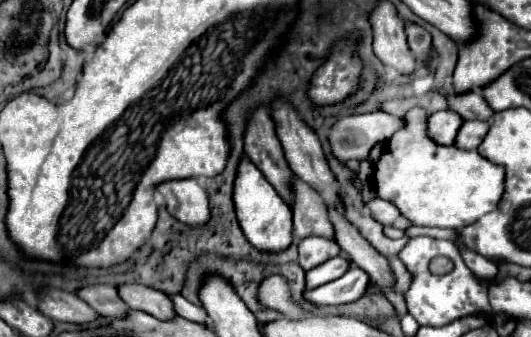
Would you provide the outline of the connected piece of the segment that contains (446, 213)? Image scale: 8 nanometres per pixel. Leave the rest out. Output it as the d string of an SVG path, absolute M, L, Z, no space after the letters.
M412 108L406 114L406 120L410 122L408 128L402 128L386 146L382 152L380 162L376 164L374 172L374 186L378 190L378 196L384 200L390 200L400 208L408 220L416 226L438 226L438 228L454 228L462 230L468 224L476 222L480 216L490 214L500 204L500 198L504 194L504 166L494 164L480 156L476 150L456 150L454 146L438 146L432 144L426 136L426 112L422 108Z

